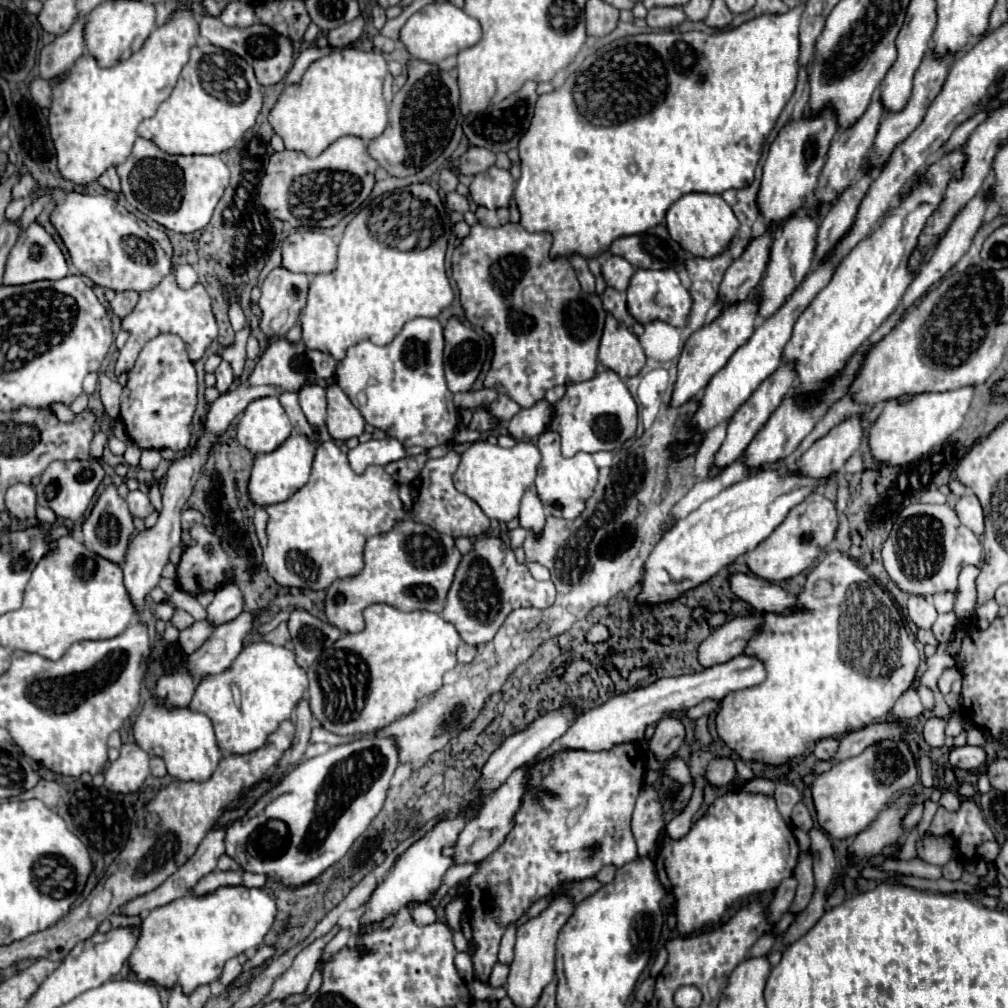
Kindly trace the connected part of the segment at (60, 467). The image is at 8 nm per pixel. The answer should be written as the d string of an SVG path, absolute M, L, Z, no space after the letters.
M72 460L72 462L52 462L46 472L40 478L40 484L36 486L36 496L40 506L48 506L56 512L58 518L76 522L82 518L84 510L92 502L92 496L98 488L98 484L104 478L104 470L98 460Z

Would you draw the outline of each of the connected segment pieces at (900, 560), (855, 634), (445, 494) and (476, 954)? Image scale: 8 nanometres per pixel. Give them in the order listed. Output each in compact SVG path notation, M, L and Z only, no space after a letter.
M910 504L906 506L888 540L882 546L882 564L890 580L910 596L928 598L938 592L956 592L958 574L964 564L982 562L980 538L962 526L956 512L948 504Z
M830 552L810 574L808 574L808 582L804 586L804 590L800 592L800 600L804 600L804 608L808 608L808 612L800 612L796 616L772 616L772 614L764 614L764 632L760 636L754 636L750 642L748 642L748 648L744 650L744 654L750 654L750 656L760 656L760 660L764 660L764 666L766 666L766 672L768 672L768 678L754 686L754 688L746 688L746 690L740 690L740 692L730 692L722 702L720 702L720 710L716 714L716 730L718 730L718 736L746 762L750 760L756 760L756 762L762 762L766 766L782 766L798 756L802 756L812 744L816 744L818 740L822 738L842 738L844 734L852 732L852 730L860 730L868 724L874 724L874 722L880 722L886 720L890 716L890 710L894 706L894 702L912 686L912 680L916 676L916 668L920 664L920 654L918 654L918 648L914 646L914 642L908 638L906 634L906 628L904 628L904 622L902 622L902 616L894 604L894 600L888 596L888 592L874 580L866 574L864 568L860 568L850 556L842 554L842 552Z
M450 450L442 458L432 458L432 460L426 462L420 476L410 484L414 506L412 506L408 516L414 522L428 524L434 530L438 530L442 534L448 534L452 538L460 538L460 536L478 538L478 536L484 536L488 532L490 518L482 512L482 508L472 498L468 498L466 494L462 494L454 488L452 474L456 472L458 462L460 462L460 456L454 450Z
M634 742L620 744L608 752L560 752L532 770L532 784L528 784L516 828L508 834L508 840L480 864L478 872L466 880L470 896L468 908L472 914L470 924L476 942L476 950L470 948L470 956L478 980L488 980L492 966L498 962L498 944L504 928L518 920L530 904L548 896L562 884L594 878L606 864L624 866L638 858L636 842L630 832L630 816L644 784L644 772L644 760Z

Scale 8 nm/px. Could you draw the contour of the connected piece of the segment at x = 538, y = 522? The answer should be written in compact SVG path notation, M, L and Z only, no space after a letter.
M534 490L524 494L522 504L520 504L518 520L520 520L520 526L530 530L534 536L542 534L542 528L544 528L544 522L546 522L546 514L544 514L540 498L536 496Z

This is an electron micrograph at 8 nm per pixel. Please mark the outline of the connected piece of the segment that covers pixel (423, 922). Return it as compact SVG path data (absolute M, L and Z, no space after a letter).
M418 904L410 910L410 914L418 926L428 926L428 924L436 922L436 914L434 914L430 904Z

